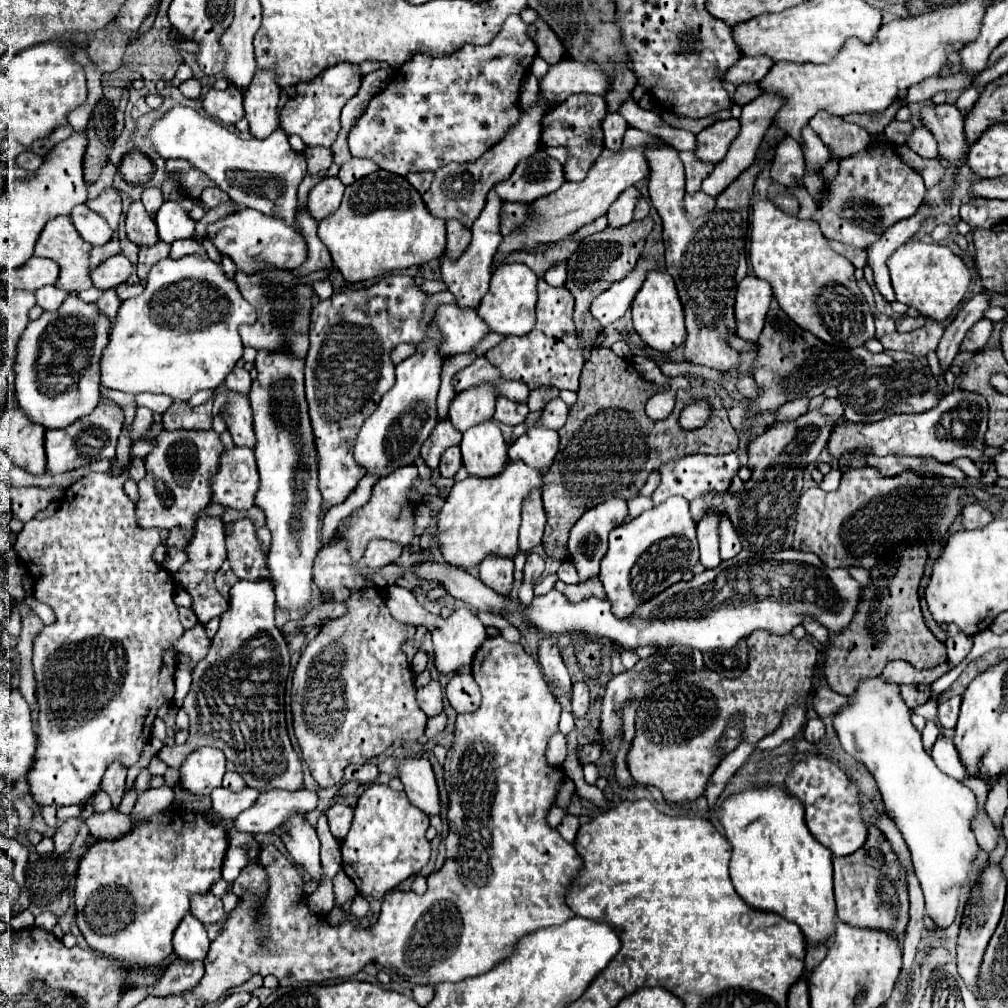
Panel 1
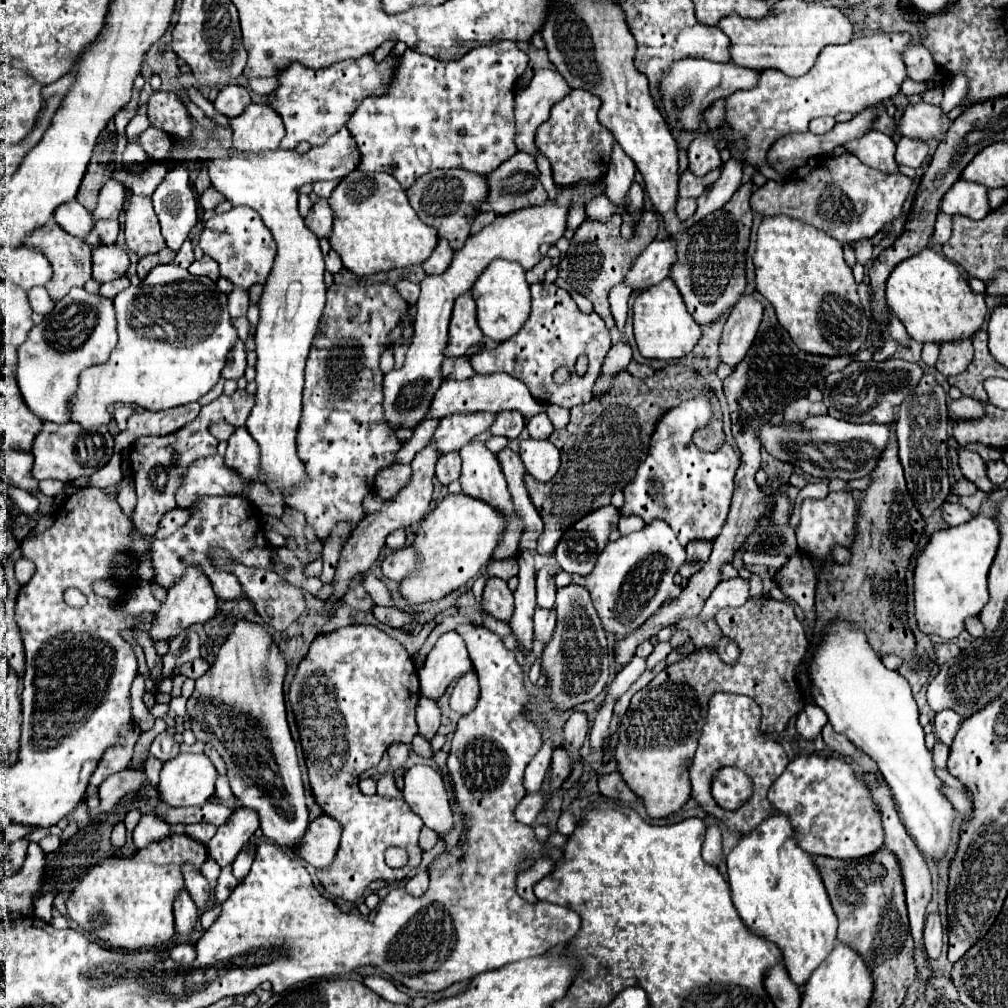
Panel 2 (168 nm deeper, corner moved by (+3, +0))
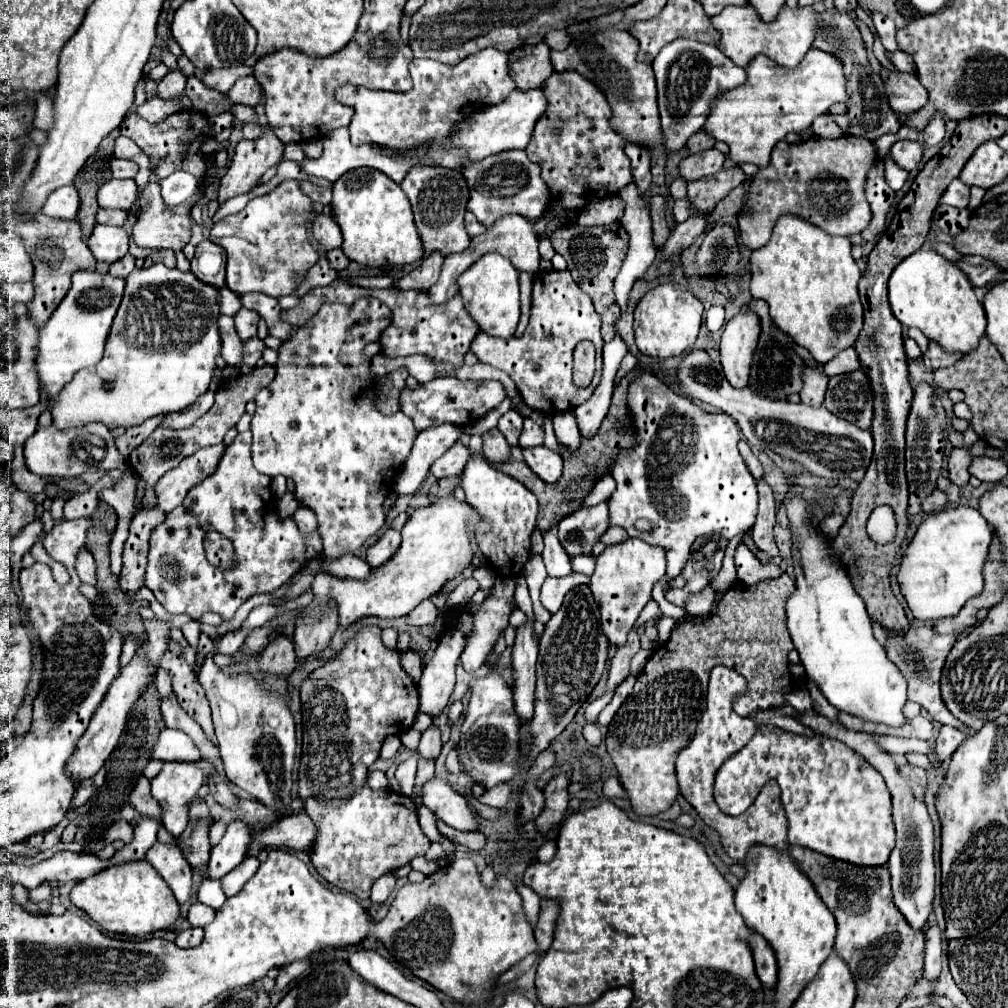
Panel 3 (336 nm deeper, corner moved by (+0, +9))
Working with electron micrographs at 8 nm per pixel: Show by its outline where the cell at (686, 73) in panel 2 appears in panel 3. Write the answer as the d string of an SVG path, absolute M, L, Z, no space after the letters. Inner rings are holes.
M676 39L668 43L656 55L652 67L658 85L658 107L668 151L678 151L680 147L684 147L686 141L704 127L712 103L724 91L740 87L748 79L746 69L738 67L718 47L692 39Z

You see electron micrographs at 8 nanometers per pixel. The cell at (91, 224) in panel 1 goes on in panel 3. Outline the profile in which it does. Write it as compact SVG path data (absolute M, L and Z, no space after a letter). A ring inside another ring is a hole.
M66 185L50 193L46 199L46 205L42 207L42 213L48 217L58 217L58 219L76 219L80 209L80 197L74 185Z

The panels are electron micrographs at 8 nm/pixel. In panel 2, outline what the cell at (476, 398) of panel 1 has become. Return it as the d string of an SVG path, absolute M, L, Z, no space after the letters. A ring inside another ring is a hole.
M491 412L483 414L465 414L465 416L449 416L443 418L437 426L437 430L431 436L431 442L435 444L439 456L447 452L459 452L467 442L471 442L477 434L489 430L489 426L495 422L495 416Z

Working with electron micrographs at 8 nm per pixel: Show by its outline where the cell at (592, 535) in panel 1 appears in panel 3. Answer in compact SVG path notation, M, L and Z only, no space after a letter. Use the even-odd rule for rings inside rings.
M598 503L562 519L558 523L558 539L570 557L592 555L592 547L608 527L608 503Z

